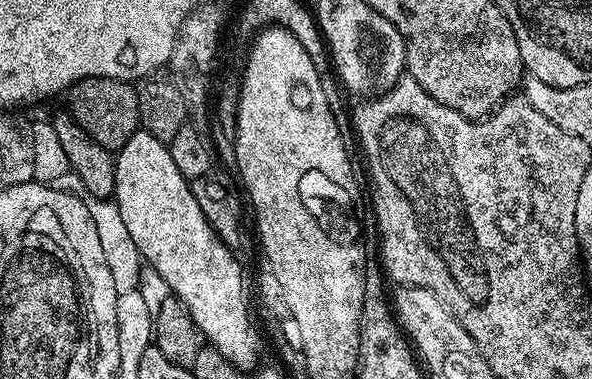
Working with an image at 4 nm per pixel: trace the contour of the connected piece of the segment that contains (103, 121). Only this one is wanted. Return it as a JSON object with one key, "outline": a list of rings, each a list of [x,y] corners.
{"outline":[[[81,78],[68,91],[68,112],[105,150],[117,152],[132,140],[140,128],[138,120],[138,92],[129,81],[121,78]]]}

